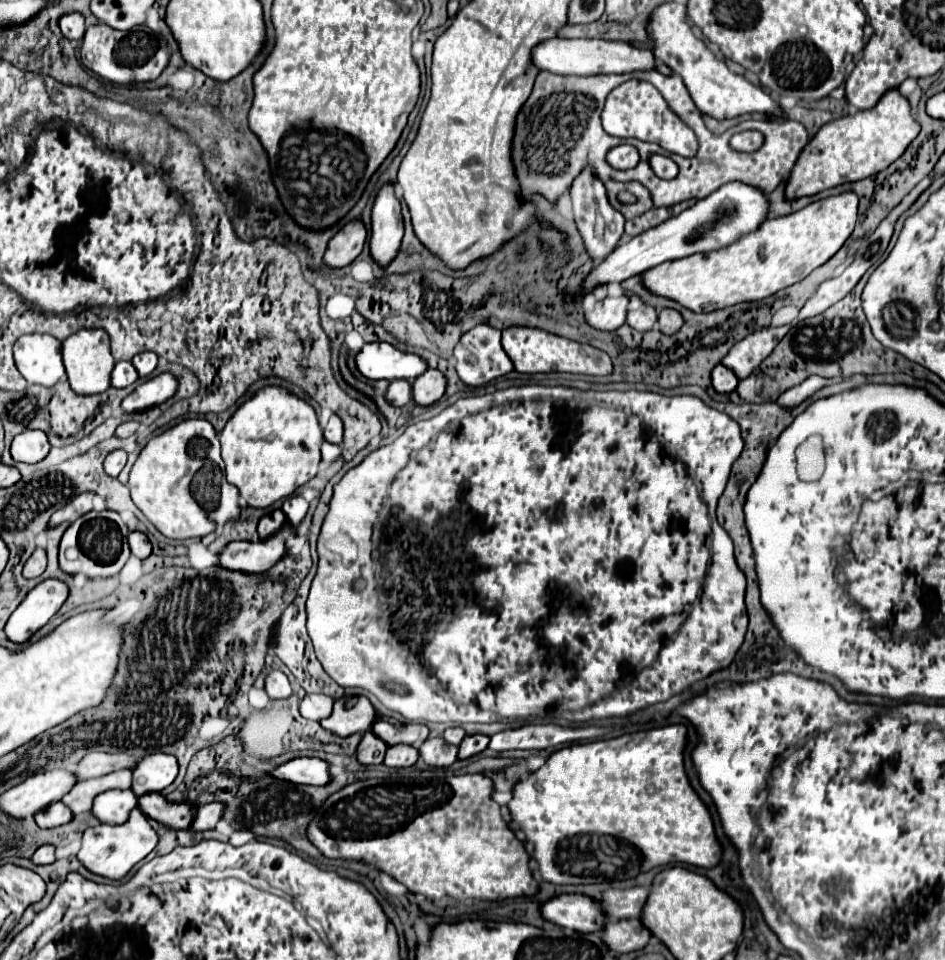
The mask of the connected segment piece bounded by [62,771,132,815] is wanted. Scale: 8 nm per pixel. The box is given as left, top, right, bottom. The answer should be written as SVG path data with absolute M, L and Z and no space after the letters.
M118 771L106 777L78 781L78 785L74 785L74 791L70 791L68 797L62 799L62 803L66 803L74 815L80 815L92 809L96 795L110 791L110 789L130 789L130 787L132 787L132 773L126 771L126 779L122 779L122 771Z

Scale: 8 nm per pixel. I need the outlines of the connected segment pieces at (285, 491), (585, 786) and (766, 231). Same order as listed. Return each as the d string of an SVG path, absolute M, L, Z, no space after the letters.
M264 387L242 407L238 407L238 411L230 417L224 431L220 433L220 443L228 483L238 487L248 507L264 509L280 499L288 499L300 485L308 483L318 473L322 429L318 425L314 409L306 401L288 393L288 389L284 387Z
M668 725L668 727L660 727L660 729L650 729L650 731L638 731L638 733L628 733L628 735L620 735L608 741L594 741L594 743L576 743L576 745L568 745L560 751L554 751L548 761L534 773L528 775L528 779L518 781L512 789L512 799L508 803L508 811L512 815L512 821L518 823L518 827L524 831L526 835L526 843L534 845L534 861L538 863L538 869L542 873L542 879L548 883L556 883L556 885L576 885L576 883L612 883L612 881L620 881L620 879L630 879L636 877L638 873L650 871L656 865L668 865L672 863L672 859L676 863L688 863L688 865L696 865L696 867L714 867L720 859L720 845L716 841L714 835L714 825L712 825L712 817L708 813L708 809L704 807L704 803L700 801L700 797L694 793L694 789L688 783L688 777L684 775L684 767L682 767L682 751L684 751L684 743L686 743L686 727L684 725Z
M854 193L826 197L796 213L766 219L756 231L742 235L722 249L660 263L644 271L640 279L652 295L672 299L694 313L710 313L736 303L760 301L802 281L816 267L824 265L854 231L856 211L858 197Z

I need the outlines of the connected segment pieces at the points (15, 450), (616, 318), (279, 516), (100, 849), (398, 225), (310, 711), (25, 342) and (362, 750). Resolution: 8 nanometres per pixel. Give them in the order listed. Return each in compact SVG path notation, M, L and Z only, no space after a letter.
M22 431L18 437L14 437L10 453L14 461L22 463L38 463L42 461L50 451L50 443L44 431Z
M606 297L596 303L590 313L586 313L586 323L598 331L616 331L626 321L628 297Z
M280 509L272 511L270 515L264 515L260 519L260 523L258 523L258 535L260 535L260 539L268 539L274 533L278 533L284 527L284 523L286 523L286 517L284 517L284 513Z
M134 809L130 813L130 819L122 825L98 825L84 831L82 847L78 851L78 861L94 875L106 877L110 881L120 881L136 863L140 863L154 847L158 845L158 835L148 823L148 819L140 813L140 809Z
M388 183L378 193L372 209L370 257L380 267L388 267L400 251L402 235L404 223L400 213L400 201L394 197L394 187Z
M312 693L312 695L306 695L300 701L300 715L306 717L306 719L312 719L312 721L320 721L320 719L324 719L324 717L330 715L332 705L334 705L332 697Z
M48 333L22 335L14 343L14 361L22 377L44 387L56 385L66 375L60 347L62 343Z
M366 731L364 739L358 745L358 761L362 765L374 765L374 763L382 763L384 761L384 753L386 753L388 745L378 739L372 731Z

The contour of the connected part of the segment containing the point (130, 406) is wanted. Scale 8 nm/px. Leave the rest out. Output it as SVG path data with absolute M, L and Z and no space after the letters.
M160 373L142 385L138 385L124 401L122 401L122 411L134 413L134 411L144 411L154 405L160 405L174 397L178 389L178 381L172 373Z

